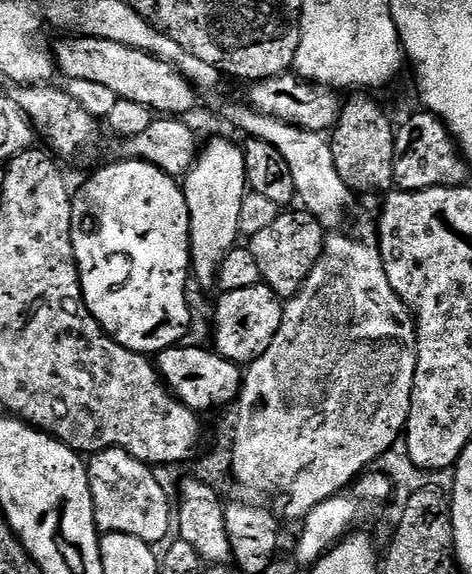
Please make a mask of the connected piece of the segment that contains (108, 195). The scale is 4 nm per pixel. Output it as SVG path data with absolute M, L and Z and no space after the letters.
M117 159L114 165L101 169L81 190L72 194L73 199L73 250L77 260L77 274L81 277L81 290L85 296L85 305L91 311L91 315L109 334L113 340L118 341L123 347L127 347L136 353L156 355L165 349L171 349L175 345L182 344L186 340L185 332L189 329L189 297L185 294L185 288L191 285L191 250L189 247L189 212L185 202L185 190L174 178L167 176L159 167L155 167L146 161L130 161Z

